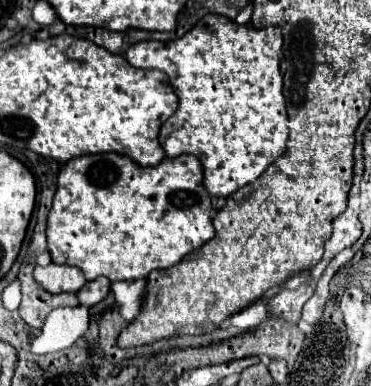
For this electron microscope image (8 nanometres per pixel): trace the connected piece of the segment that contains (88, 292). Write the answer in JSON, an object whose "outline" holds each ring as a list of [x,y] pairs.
{"outline":[[[98,277],[94,281],[88,281],[76,295],[78,295],[80,305],[92,307],[98,301],[102,301],[108,295],[108,291],[110,291],[110,281],[106,277]]]}

